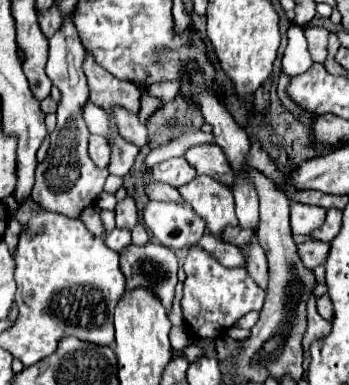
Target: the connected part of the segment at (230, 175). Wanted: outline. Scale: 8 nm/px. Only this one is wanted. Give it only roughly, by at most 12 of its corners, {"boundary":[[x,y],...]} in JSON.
{"boundary":[[216,144],[192,146],[184,158],[198,174],[232,186],[234,172]]}

